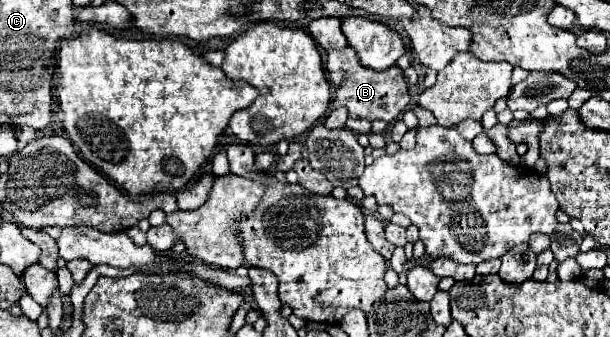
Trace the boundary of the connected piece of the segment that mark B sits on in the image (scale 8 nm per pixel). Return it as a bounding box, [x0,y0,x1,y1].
[327,47,411,123]

